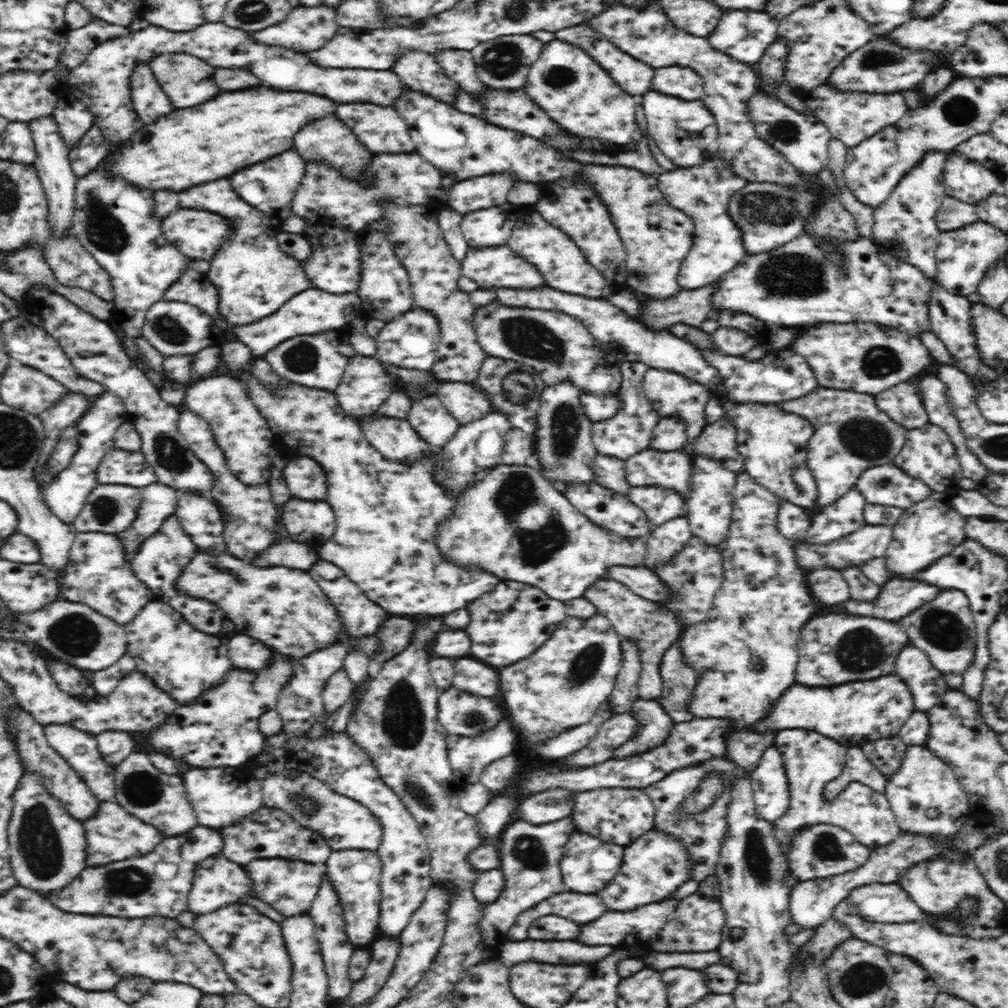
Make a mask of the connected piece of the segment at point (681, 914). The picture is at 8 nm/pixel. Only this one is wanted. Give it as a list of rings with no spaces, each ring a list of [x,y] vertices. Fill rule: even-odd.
[[[710,876],[699,883],[698,890],[678,901],[672,918],[658,932],[658,940],[652,942],[654,950],[666,952],[708,952],[717,950],[722,942],[722,931],[726,922],[719,896],[716,878]]]

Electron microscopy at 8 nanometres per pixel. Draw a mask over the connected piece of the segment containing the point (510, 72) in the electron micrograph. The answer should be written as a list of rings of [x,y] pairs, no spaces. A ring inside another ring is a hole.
[[[510,34],[481,42],[471,51],[476,72],[480,80],[493,89],[513,91],[522,89],[526,84],[527,74],[531,64],[540,57],[544,42],[531,34]]]

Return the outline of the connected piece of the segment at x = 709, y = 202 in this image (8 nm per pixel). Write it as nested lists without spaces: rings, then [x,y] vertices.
[[[718,155],[700,166],[680,167],[656,177],[657,187],[666,202],[694,221],[693,243],[678,274],[680,287],[683,290],[697,290],[717,282],[720,277],[739,266],[748,253],[744,249],[742,230],[728,213],[728,202],[738,190],[746,186],[746,179],[736,175],[730,165]]]

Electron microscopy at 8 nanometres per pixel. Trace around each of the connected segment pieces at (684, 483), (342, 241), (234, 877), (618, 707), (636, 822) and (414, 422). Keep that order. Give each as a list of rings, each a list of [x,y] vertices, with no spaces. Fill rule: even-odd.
[[[648,448],[624,461],[626,482],[630,487],[656,485],[674,489],[686,500],[693,456],[681,450],[660,452]]]
[[[308,224],[302,232],[312,245],[310,259],[301,263],[312,287],[331,294],[357,293],[362,275],[362,257],[356,232],[328,224]]]
[[[223,854],[214,855],[198,864],[198,878],[195,876],[194,882],[192,882],[187,900],[187,909],[190,909],[196,915],[206,914],[226,905],[238,903],[240,898],[246,898],[246,896],[257,898],[254,892],[251,892],[251,883],[246,878],[242,865],[228,862]]]
[[[621,638],[623,662],[616,676],[615,685],[607,701],[611,704],[611,714],[631,712],[633,702],[639,697],[638,679],[642,668],[637,642]]]
[[[594,789],[582,791],[575,798],[574,810],[570,817],[576,830],[591,834],[604,842],[625,847],[638,836],[654,829],[656,809],[645,789]]]
[[[435,397],[412,403],[406,419],[435,450],[448,444],[460,426]]]

